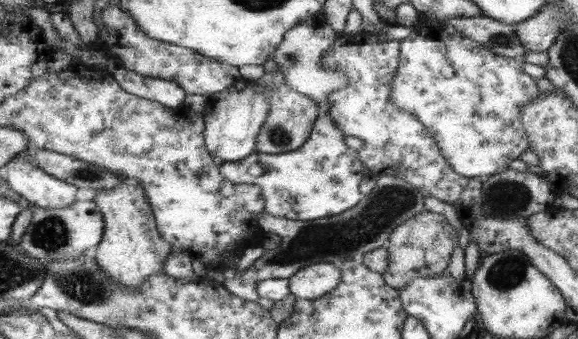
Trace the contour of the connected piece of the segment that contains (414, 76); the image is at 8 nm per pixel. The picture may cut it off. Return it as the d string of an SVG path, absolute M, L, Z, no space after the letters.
M421 22L412 30L407 38L401 41L401 62L399 70L396 71L396 75L392 79L391 96L392 102L394 102L400 110L416 114L418 119L428 128L428 131L431 132L432 135L435 135L436 143L439 144L439 149L442 151L444 158L448 160L448 163L450 163L460 175L464 177L485 178L508 170L510 163L512 163L514 159L520 159L526 151L530 151L532 143L531 140L528 139L528 131L526 125L524 125L523 111L524 106L532 102L534 98L540 97L540 92L542 92L542 89L539 86L538 80L524 71L522 61L510 59L503 55L496 55L496 52L490 51L490 49L484 47L481 43L469 39L467 36L463 36L460 33L448 35L448 32L444 31L442 25L436 27Z

